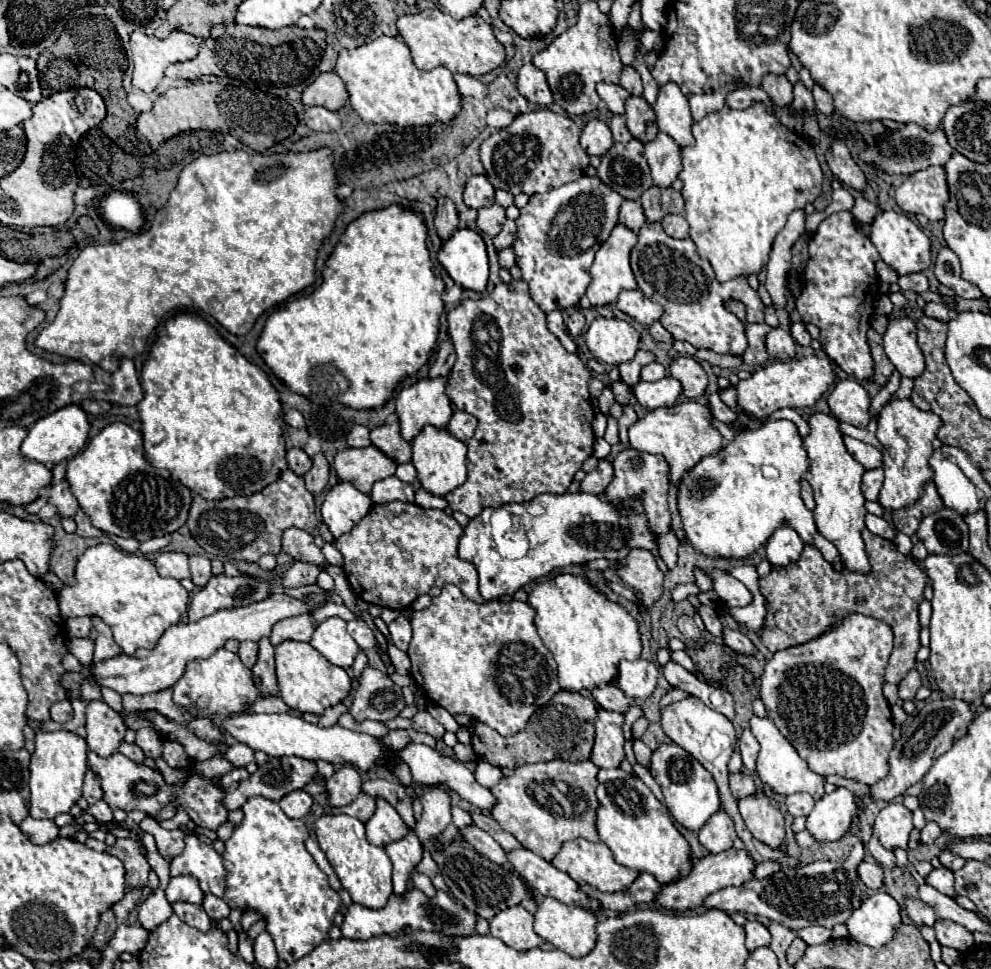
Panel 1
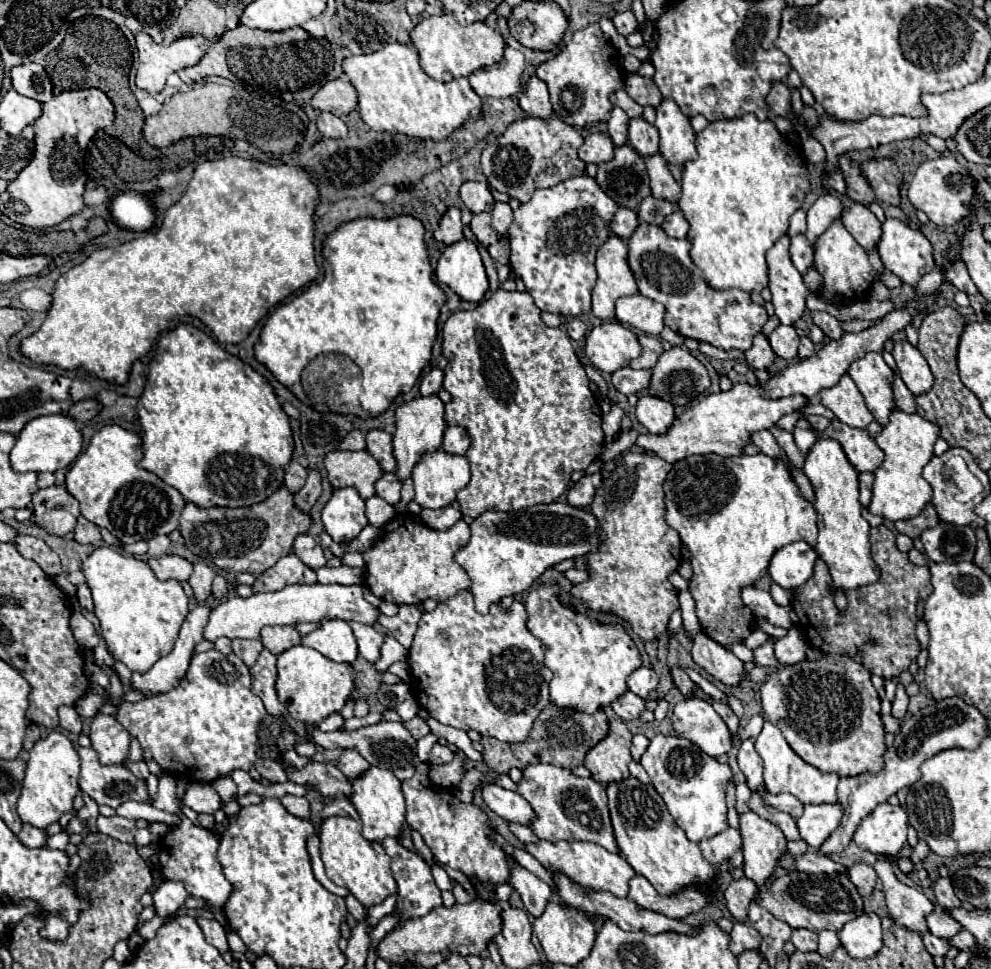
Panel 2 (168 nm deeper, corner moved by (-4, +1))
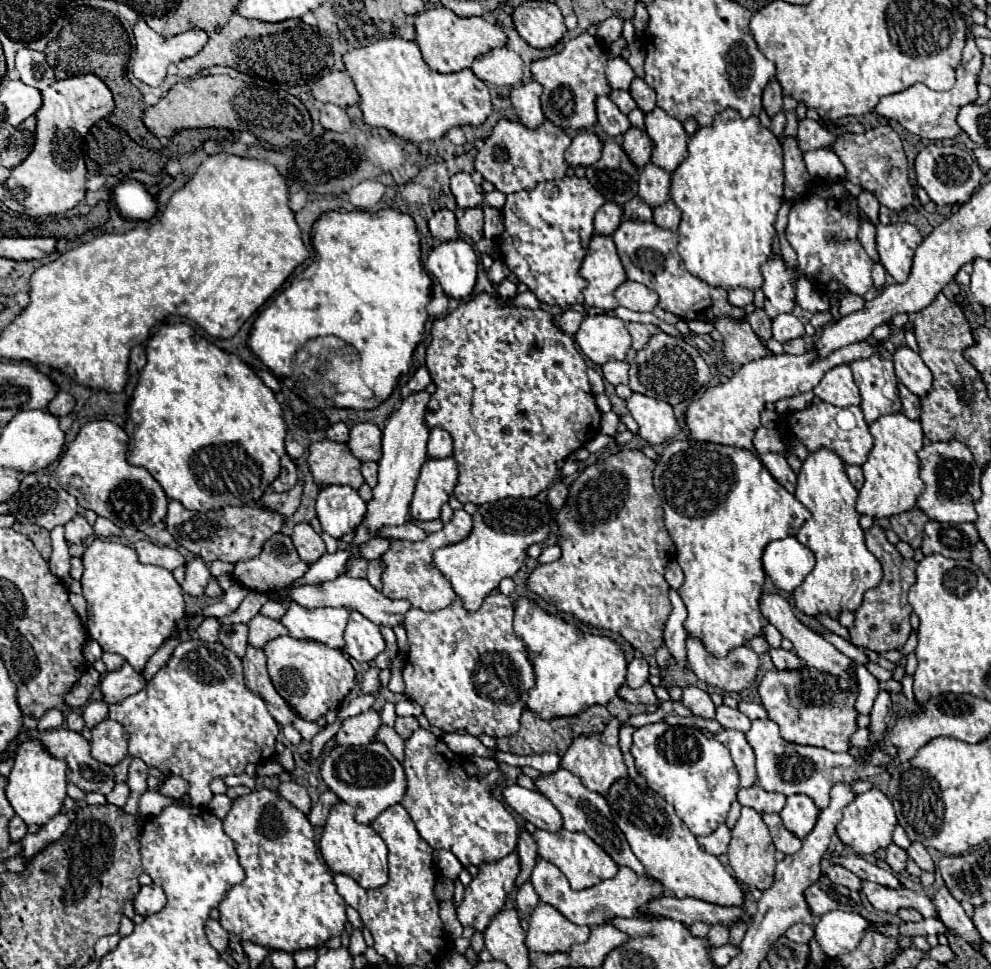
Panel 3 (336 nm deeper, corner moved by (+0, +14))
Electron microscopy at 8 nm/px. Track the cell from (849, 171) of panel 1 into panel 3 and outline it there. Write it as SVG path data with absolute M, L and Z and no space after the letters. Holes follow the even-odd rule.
M863 191L859 197L857 197L857 201L859 201L859 209L861 209L861 213L863 213L863 217L867 219L867 221L871 221L873 225L879 225L879 201L869 193L869 191Z

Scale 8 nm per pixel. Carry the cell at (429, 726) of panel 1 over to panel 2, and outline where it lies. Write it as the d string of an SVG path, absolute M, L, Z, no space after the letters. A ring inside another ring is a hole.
M415 716L413 720L409 720L409 722L405 722L405 728L419 740L421 736L427 736L429 732L431 732L431 728L427 726L427 722L421 718L421 716Z

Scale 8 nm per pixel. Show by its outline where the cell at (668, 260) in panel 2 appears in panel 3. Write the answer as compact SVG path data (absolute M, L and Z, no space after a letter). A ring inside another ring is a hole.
M621 221L621 225L617 227L617 231L611 237L617 247L621 265L627 273L627 279L643 283L649 289L653 289L659 295L657 305L663 307L665 311L671 311L685 321L699 319L699 321L711 321L711 323L723 315L729 315L733 319L745 317L743 309L729 305L727 291L723 291L721 287L711 287L679 267L677 233L661 229L651 221L649 223Z

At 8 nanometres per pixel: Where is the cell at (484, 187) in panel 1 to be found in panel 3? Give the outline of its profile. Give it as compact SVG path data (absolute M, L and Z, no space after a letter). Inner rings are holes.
M457 173L451 177L451 193L457 199L457 207L469 209L469 207L479 207L483 201L483 189L481 185L473 183L469 173Z

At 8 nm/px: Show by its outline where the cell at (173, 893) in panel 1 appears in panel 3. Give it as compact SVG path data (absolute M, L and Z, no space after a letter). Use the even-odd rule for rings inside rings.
M147 885L147 887L141 887L141 891L135 895L133 899L133 907L135 907L135 913L147 917L151 913L157 913L165 907L165 893L159 885Z

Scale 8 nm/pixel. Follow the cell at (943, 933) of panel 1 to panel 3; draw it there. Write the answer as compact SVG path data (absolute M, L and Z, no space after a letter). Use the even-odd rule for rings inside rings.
M863 881L861 893L867 897L867 901L875 909L887 911L891 915L895 915L903 907L911 907L911 909L917 909L923 917L937 917L935 905L925 893L917 893L911 889L895 891L895 889L887 889L887 887L871 883L871 881Z

